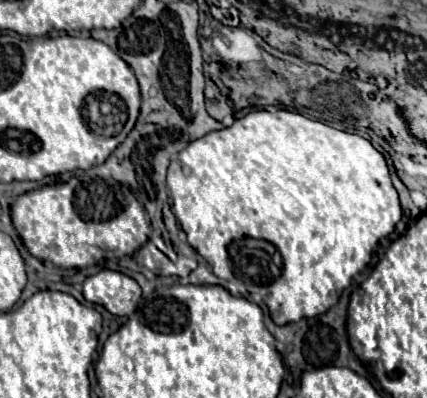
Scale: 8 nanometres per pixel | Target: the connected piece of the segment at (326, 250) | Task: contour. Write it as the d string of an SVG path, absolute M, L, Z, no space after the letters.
M284 108L276 109L276 111L248 113L242 119L236 119L232 127L226 127L222 131L212 131L212 133L204 135L202 139L192 141L170 163L166 181L168 181L168 189L170 189L170 197L172 197L172 211L174 211L176 219L180 221L180 227L184 229L188 243L206 259L212 273L218 275L220 279L234 283L242 297L246 297L258 305L266 303L270 309L270 317L276 325L286 325L292 321L300 321L304 317L316 317L316 315L326 313L332 305L336 305L342 291L352 283L352 277L368 268L371 257L379 247L379 243L383 241L385 248L390 246L388 235L394 231L396 223L402 217L398 193L392 185L386 159L380 151L374 149L374 145L368 139L364 139L360 135L346 133L346 131L338 131L334 127L320 123L320 121L306 119L300 113L286 111Z

